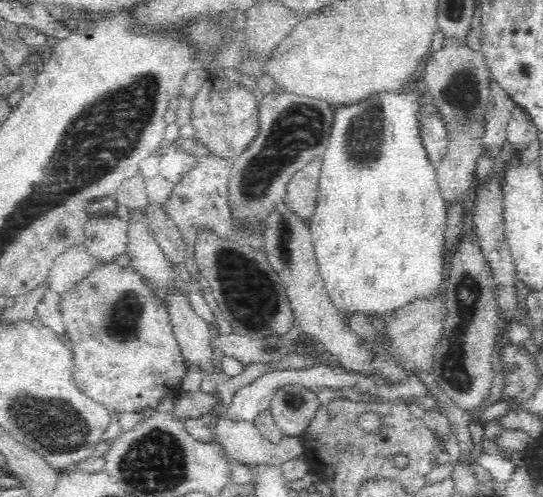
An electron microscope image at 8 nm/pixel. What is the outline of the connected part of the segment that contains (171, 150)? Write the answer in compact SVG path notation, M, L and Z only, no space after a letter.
M178 141L164 145L162 151L164 153L164 157L160 159L162 175L173 184L178 183L199 165L198 157L186 153Z

